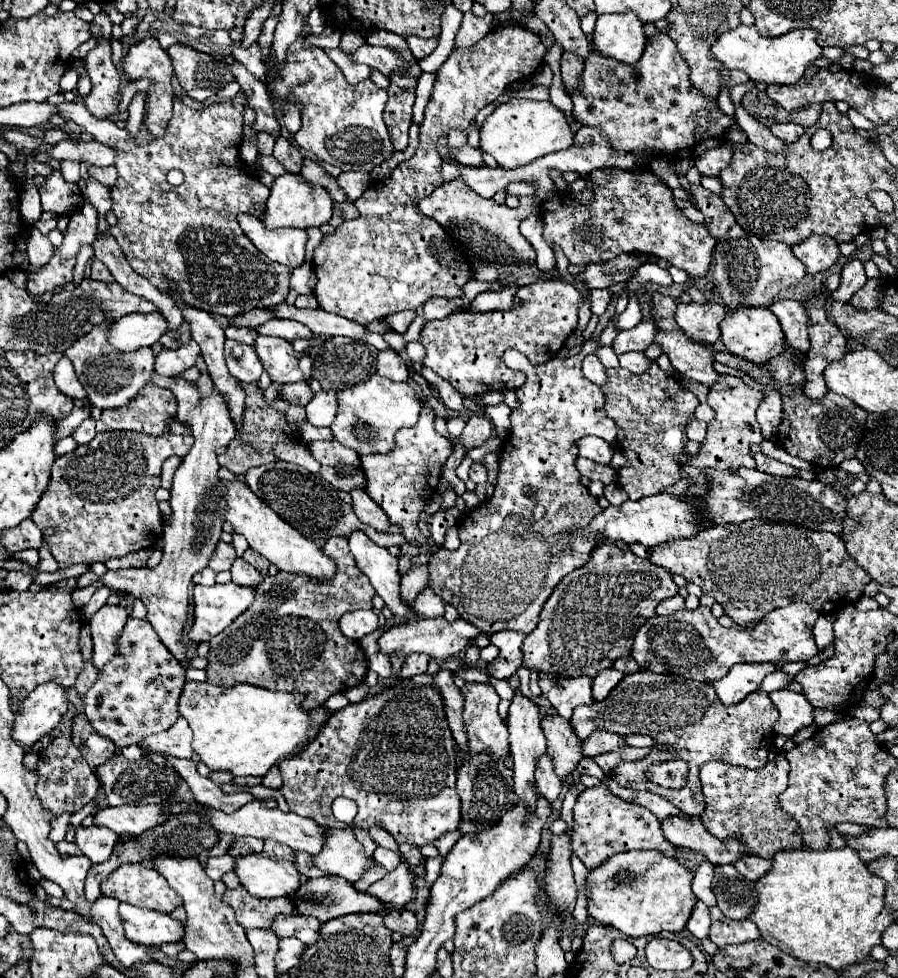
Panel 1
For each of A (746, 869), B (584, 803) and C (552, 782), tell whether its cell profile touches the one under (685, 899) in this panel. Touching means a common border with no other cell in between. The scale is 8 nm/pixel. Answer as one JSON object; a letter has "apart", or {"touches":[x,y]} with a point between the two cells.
{"A":"apart","B":{"touches":[637,850]},"C":"apart"}

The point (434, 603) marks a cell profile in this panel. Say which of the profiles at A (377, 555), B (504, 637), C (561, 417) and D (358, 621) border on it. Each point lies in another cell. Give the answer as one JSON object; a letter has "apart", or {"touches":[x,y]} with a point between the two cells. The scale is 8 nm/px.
{"A":{"touches":[415,610]},"B":"apart","C":{"touches":[437,593]},"D":"apart"}

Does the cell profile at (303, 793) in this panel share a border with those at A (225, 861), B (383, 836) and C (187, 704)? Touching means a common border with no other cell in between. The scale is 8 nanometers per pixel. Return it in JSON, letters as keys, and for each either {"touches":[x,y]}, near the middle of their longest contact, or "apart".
{"A":"apart","B":{"touches":[386,829]},"C":{"touches":[295,755]}}

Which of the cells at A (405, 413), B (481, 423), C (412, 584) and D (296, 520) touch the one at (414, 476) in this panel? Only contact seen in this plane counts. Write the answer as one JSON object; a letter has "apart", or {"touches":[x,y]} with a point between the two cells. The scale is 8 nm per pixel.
{"A":{"touches":[395,435]},"B":{"touches":[446,460]},"C":"apart","D":{"touches":[409,540]}}

